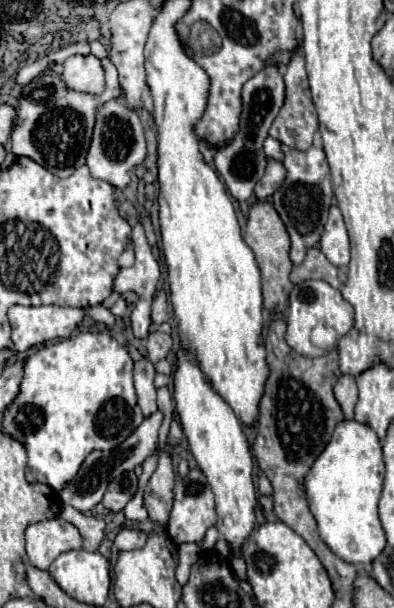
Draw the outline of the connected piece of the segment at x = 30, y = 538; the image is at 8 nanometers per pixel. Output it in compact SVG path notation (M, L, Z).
M52 518L30 524L26 528L26 552L32 566L48 570L52 560L68 550L80 550L82 536L74 524Z

